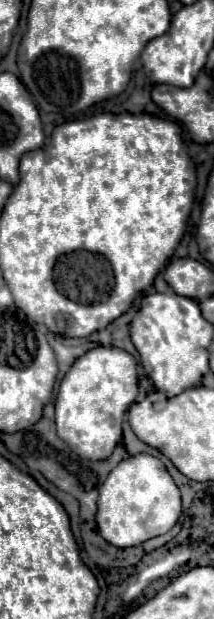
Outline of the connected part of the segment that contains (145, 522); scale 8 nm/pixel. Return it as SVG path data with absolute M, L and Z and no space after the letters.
M136 454L122 460L102 484L96 524L100 536L112 546L140 546L154 536L166 534L178 522L180 510L180 492L172 476L168 474L164 462L150 454Z

